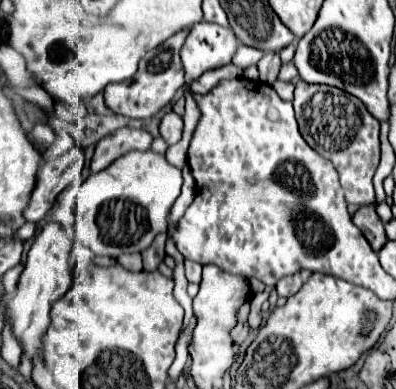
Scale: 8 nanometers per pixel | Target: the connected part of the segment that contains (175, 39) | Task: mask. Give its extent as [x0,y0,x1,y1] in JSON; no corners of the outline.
[104,28,188,118]

